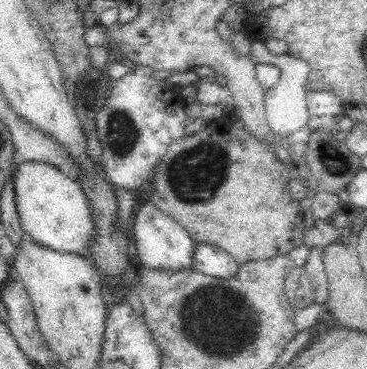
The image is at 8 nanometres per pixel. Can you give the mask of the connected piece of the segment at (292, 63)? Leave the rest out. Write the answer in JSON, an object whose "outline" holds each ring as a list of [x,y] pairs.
{"outline":[[[252,39],[250,42],[250,56],[252,60],[259,63],[271,64],[279,67],[280,79],[266,91],[264,99],[264,110],[266,120],[271,130],[277,136],[289,136],[293,130],[301,130],[305,127],[313,126],[317,123],[317,119],[310,113],[307,105],[307,93],[304,84],[308,81],[310,66],[305,60],[301,60],[289,54],[275,56],[265,47],[263,40]]]}

